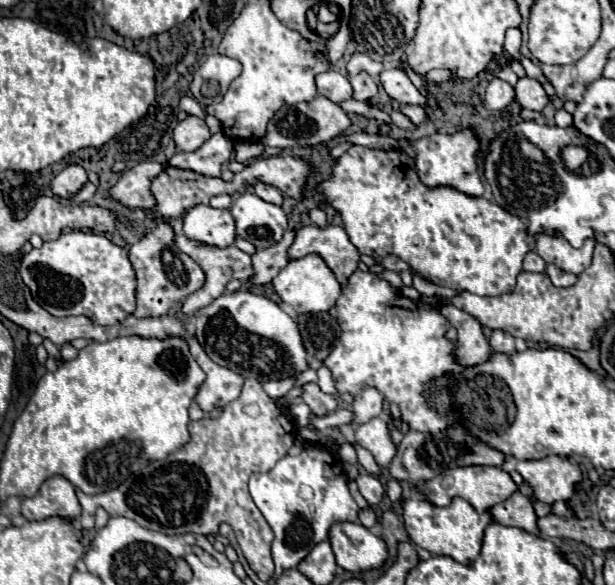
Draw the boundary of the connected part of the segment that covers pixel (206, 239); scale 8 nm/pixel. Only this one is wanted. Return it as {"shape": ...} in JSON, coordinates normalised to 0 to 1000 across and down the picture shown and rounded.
{"shape":[[[319,350],[302,361],[299,398],[319,415],[354,426],[374,422],[384,412],[384,391],[374,361],[348,357],[341,350]]]}

